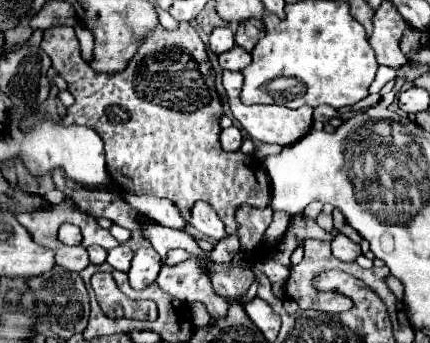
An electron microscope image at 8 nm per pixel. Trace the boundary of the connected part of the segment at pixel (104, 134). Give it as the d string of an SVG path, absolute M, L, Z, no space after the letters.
M181 22L179 28L173 32L159 26L155 34L149 34L147 42L143 42L143 46L139 48L139 54L135 54L135 58L121 74L95 74L95 70L91 70L81 58L79 40L69 26L55 26L53 30L43 32L41 48L45 50L45 54L49 54L53 68L69 84L69 92L75 98L75 104L67 110L67 116L61 118L59 124L91 126L101 136L105 144L107 172L121 192L169 198L183 210L191 210L195 202L203 200L213 206L213 210L225 224L227 234L235 234L235 206L243 202L257 208L269 206L271 186L263 164L255 158L247 158L243 152L225 152L221 148L219 118L223 116L223 106L215 90L215 74L209 62L209 54L191 24Z

